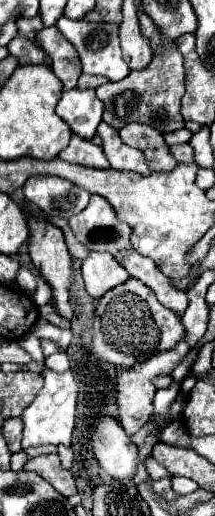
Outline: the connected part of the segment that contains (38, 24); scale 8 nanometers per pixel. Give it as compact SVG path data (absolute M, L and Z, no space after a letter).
M19 17L16 20L16 26L18 28L17 34L24 36L26 39L30 39L34 45L36 45L36 33L44 27L42 25L42 19L40 17L25 18Z

